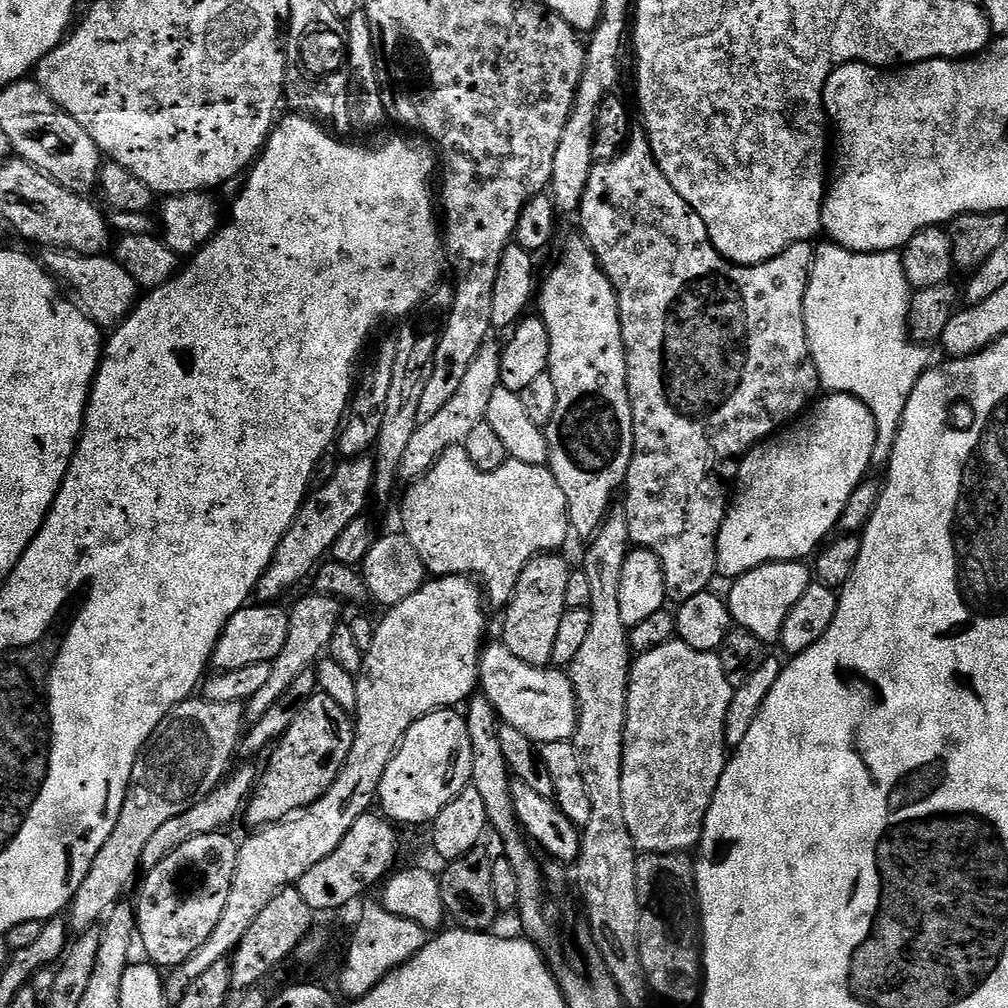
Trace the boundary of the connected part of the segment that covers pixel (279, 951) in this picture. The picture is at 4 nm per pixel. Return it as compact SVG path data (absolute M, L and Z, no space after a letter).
M293 886L285 888L277 894L270 902L266 902L266 910L254 918L250 930L246 930L246 935L242 942L237 946L234 953L232 965L232 988L237 993L243 994L255 989L259 980L264 980L288 955L295 953L308 935L312 924L314 913L312 909L302 902L302 896Z

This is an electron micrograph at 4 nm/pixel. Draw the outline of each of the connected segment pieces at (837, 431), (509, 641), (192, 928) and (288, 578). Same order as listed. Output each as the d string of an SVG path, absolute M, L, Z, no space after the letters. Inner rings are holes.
M837 392L825 397L825 400L817 399L795 422L757 443L741 460L734 495L718 533L716 570L721 577L735 578L779 560L803 561L811 557L833 535L842 510L846 510L846 502L850 502L850 494L869 475L876 445L876 423L872 415L853 396Z
M541 554L522 570L512 601L506 605L502 642L522 662L542 668L552 664L555 639L566 611L566 582L570 565L560 554Z
M218 831L190 838L143 877L140 897L134 900L136 932L139 947L144 947L149 956L145 957L153 965L164 970L179 968L214 934L214 926L226 910L226 898L230 898L238 851L237 841L224 835L228 834Z
M371 455L345 459L338 463L333 478L305 499L290 530L274 550L270 566L256 584L254 596L261 605L280 602L291 588L298 587L307 576L309 579L315 573L321 561L331 553L334 542L338 542L338 534L342 534L342 530L346 530L346 526L350 526L354 518L365 515L364 507L368 504L368 496L370 500L373 495L372 483L375 477L376 461Z

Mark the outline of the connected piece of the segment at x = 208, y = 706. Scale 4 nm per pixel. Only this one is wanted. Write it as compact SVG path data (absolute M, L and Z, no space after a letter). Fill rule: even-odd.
M203 698L186 699L181 702L177 708L170 710L170 714L166 714L166 718L162 718L162 722L154 730L152 737L144 744L143 750L140 751L140 756L134 762L132 773L130 774L130 782L126 790L126 798L122 802L122 814L118 814L118 826L114 826L114 834L110 834L110 838L106 838L106 846L102 846L102 850L98 850L98 858L94 858L94 862L90 866L86 878L82 878L82 886L78 886L78 890L72 895L71 905L66 912L66 920L73 933L79 934L89 931L89 929L95 925L92 923L94 923L96 919L99 921L101 917L112 911L112 907L123 897L120 895L127 890L128 883L135 878L136 872L139 873L141 871L140 859L142 858L142 850L146 850L146 842L150 842L150 837L152 837L165 822L170 822L170 818L178 818L178 814L186 814L186 810L190 810L190 806L194 806L197 800L209 796L211 792L219 786L220 781L229 775L230 767L228 768L228 763L231 762L232 756L234 760L234 757L237 755L238 745L242 739L242 727L240 728L240 726L243 723L245 725L245 722L246 708L243 703L226 702L225 704L211 704L208 700Z

